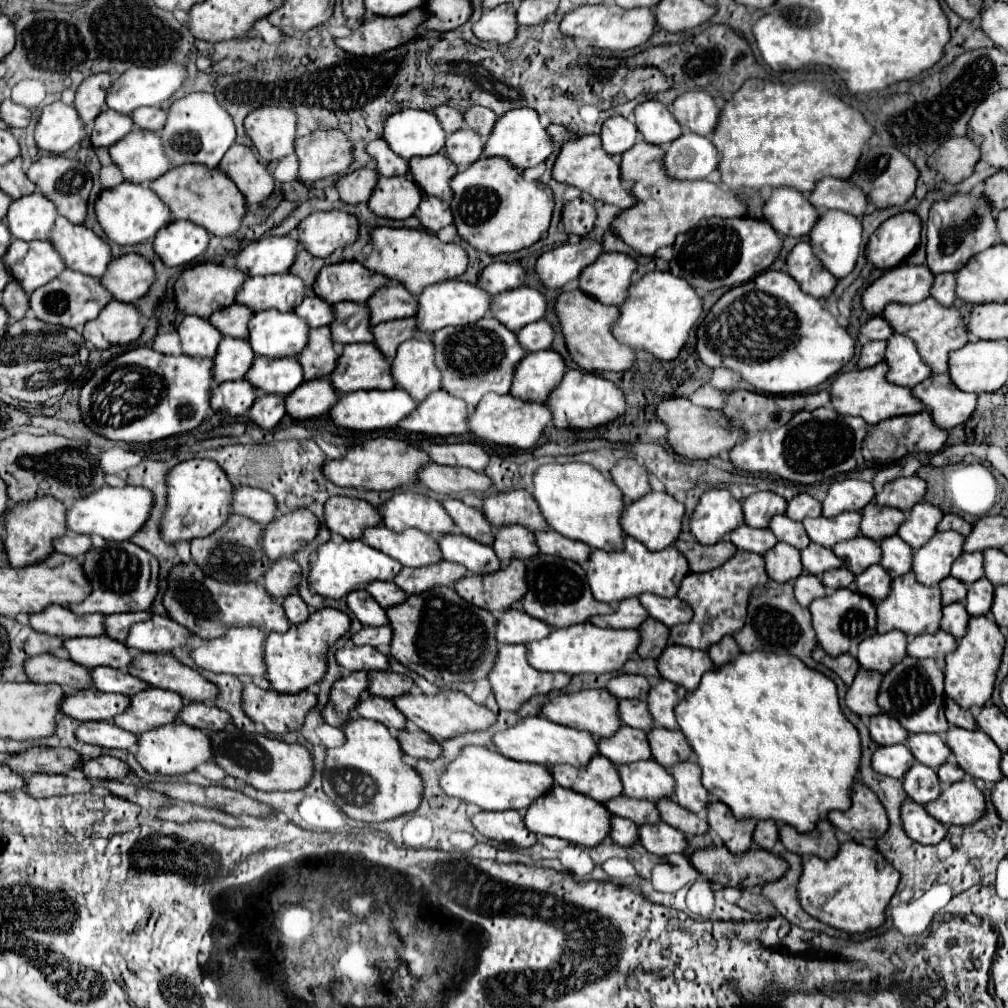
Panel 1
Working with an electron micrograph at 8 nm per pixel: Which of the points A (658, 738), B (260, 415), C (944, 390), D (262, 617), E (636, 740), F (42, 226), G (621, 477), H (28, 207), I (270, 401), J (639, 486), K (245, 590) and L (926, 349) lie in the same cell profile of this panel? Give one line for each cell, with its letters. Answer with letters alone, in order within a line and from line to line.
A
B I
C
D K
E
F H
G J
L

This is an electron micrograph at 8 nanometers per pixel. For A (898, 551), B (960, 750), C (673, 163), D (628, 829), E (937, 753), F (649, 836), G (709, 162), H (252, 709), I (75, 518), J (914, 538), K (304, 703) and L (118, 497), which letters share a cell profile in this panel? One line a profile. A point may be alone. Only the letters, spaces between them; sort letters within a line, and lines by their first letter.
A
B
C G
D
E
F
H K
I L
J

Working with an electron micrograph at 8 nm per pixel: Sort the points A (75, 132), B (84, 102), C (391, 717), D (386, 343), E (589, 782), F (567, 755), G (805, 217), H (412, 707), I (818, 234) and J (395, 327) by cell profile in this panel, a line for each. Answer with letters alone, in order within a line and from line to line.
A
B
C
D J
E
F
G
H
I

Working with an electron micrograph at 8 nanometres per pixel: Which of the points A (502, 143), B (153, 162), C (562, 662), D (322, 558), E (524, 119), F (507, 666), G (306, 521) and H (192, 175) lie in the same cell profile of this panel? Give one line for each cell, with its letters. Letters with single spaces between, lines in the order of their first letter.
A E
B
C
D
F
G
H

